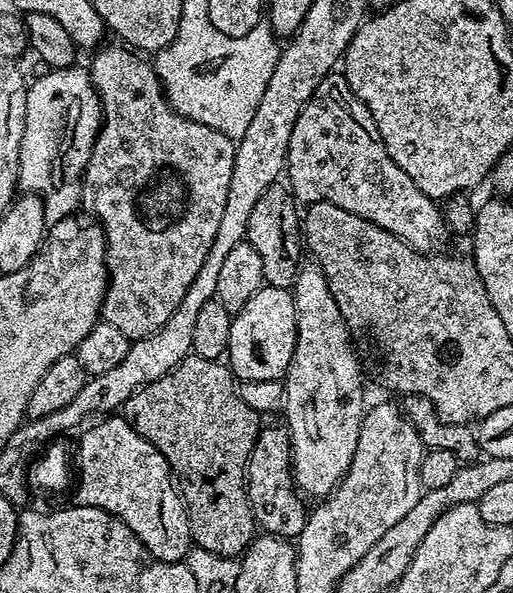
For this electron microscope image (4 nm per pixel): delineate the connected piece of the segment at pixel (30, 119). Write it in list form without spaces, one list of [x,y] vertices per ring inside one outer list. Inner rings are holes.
[[[85,68],[51,69],[29,82],[26,90],[24,139],[20,143],[18,180],[21,188],[42,198],[47,222],[73,214],[82,196],[82,175],[92,155],[98,128],[102,125],[102,104]]]

